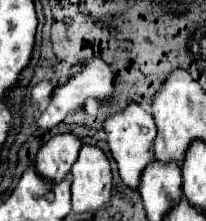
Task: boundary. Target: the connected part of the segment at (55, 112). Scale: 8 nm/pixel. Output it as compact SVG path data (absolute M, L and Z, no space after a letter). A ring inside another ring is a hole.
M98 58L84 62L80 74L70 78L58 92L52 94L50 106L40 114L38 126L42 130L52 130L62 124L72 112L86 106L88 98L98 102L108 102L114 96L114 74L110 66Z

